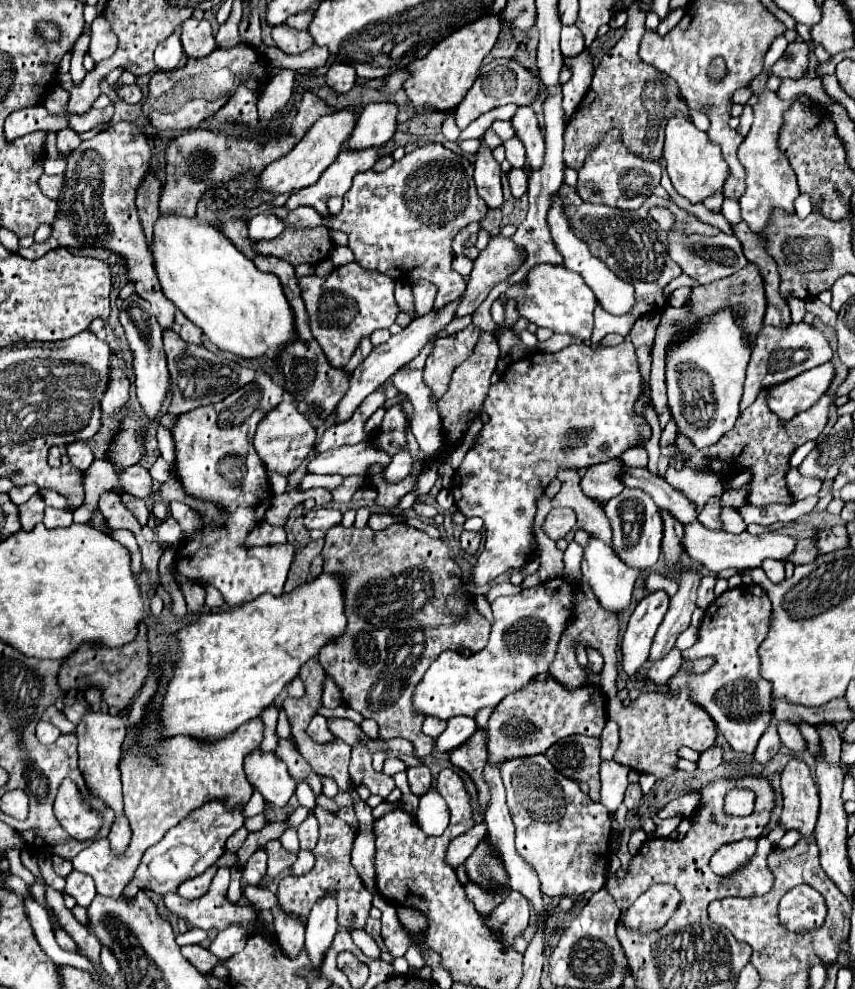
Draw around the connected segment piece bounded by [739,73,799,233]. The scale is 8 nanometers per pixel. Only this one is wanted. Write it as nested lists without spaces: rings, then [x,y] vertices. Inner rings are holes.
[[[761,73],[749,83],[753,93],[759,95],[759,101],[753,105],[755,121],[751,125],[751,131],[747,133],[747,137],[739,147],[739,161],[747,171],[747,189],[739,199],[739,205],[741,205],[741,217],[751,227],[753,233],[765,231],[769,227],[775,209],[781,209],[793,215],[795,213],[793,201],[799,195],[795,173],[787,157],[777,149],[777,133],[779,133],[779,127],[783,125],[783,111],[791,105],[791,101],[781,101],[773,91],[765,89],[767,75],[769,73]]]

